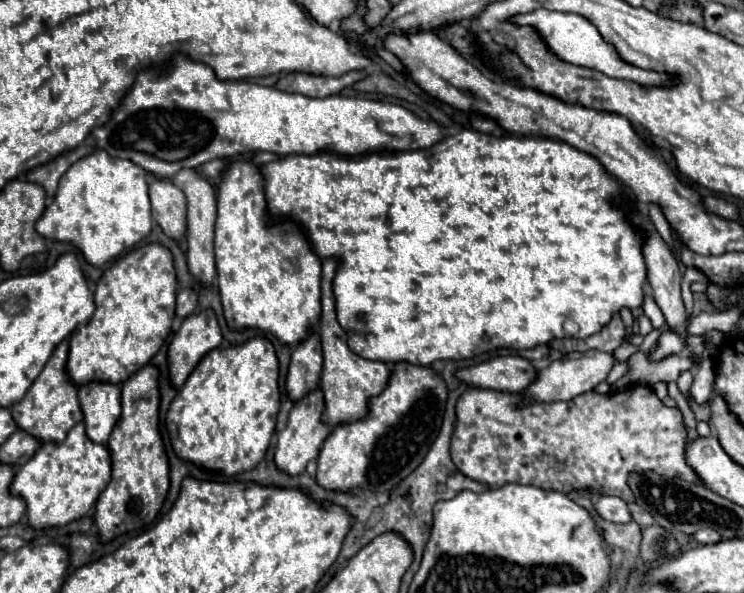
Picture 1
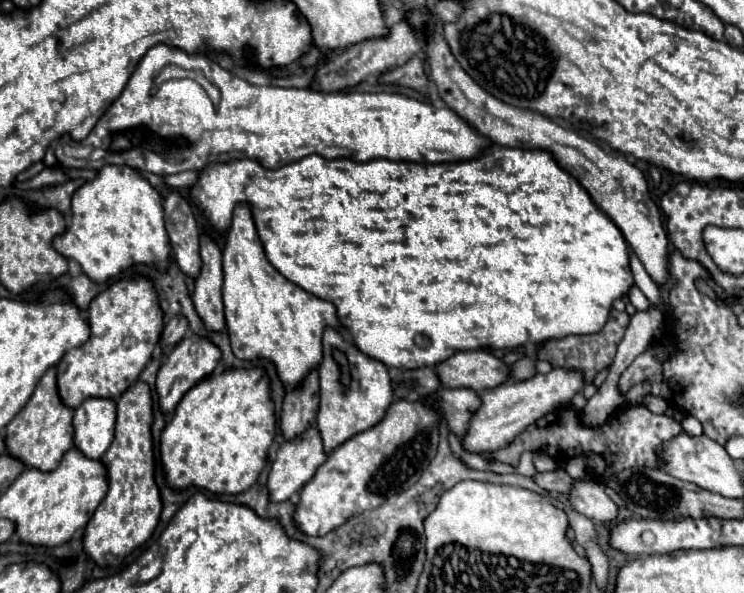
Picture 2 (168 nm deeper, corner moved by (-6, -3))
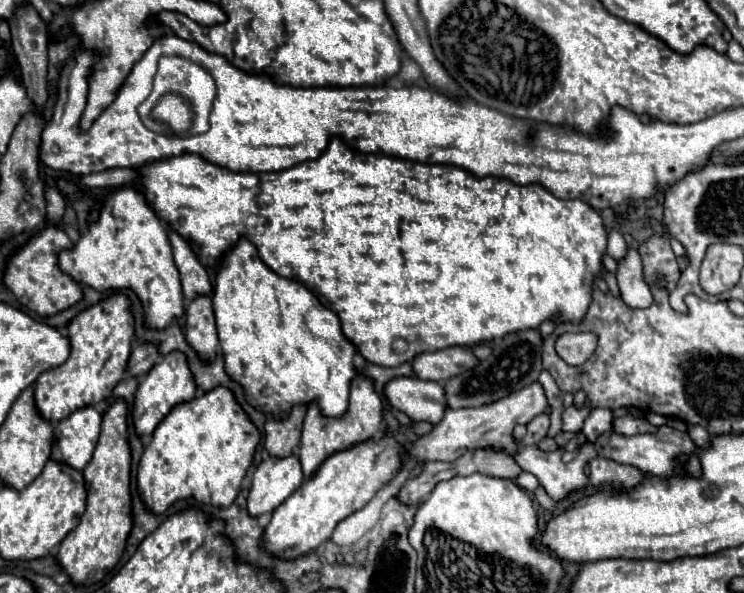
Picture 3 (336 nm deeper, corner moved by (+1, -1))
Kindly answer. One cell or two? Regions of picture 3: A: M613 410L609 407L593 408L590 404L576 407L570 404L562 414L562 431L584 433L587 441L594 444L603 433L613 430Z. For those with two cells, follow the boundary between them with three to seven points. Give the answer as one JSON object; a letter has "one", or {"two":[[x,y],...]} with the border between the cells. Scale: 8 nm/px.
{"A":{"two":[[592,407],[583,422],[581,430]]}}

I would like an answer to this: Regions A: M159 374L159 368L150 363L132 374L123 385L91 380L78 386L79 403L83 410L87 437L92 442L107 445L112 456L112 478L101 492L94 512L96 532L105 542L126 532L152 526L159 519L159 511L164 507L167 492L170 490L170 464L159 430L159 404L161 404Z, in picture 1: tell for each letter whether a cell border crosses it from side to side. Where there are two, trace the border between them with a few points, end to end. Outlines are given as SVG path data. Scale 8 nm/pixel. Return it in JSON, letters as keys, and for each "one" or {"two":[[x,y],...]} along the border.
{"A":{"two":[[120,385],[121,411],[116,424],[109,434],[107,444]]}}

